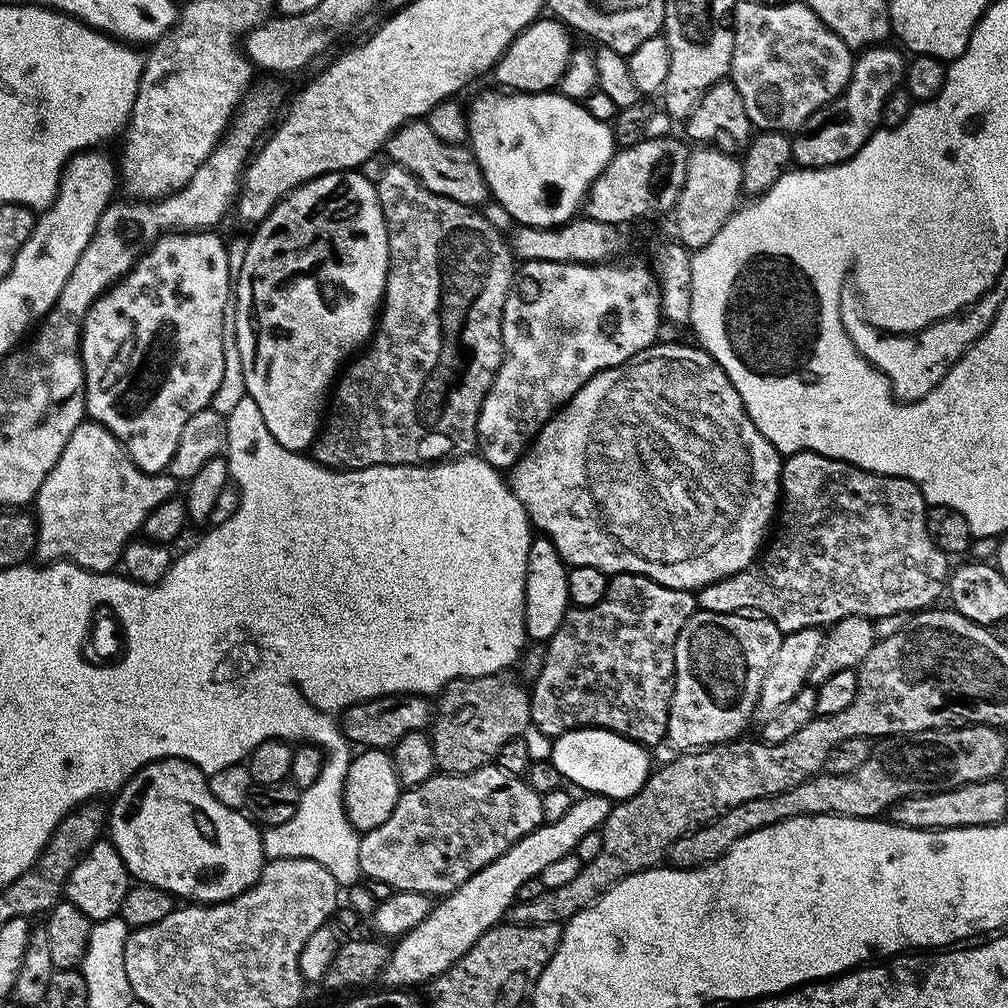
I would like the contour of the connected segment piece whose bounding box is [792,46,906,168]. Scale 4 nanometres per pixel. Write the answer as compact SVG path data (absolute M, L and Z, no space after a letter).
M873 46L863 49L855 57L852 77L843 94L831 100L824 108L818 109L811 126L792 136L792 158L800 168L829 168L846 162L854 154L858 154L858 150L862 150L866 141L881 127L884 99L906 80L905 53L899 47L888 47Z

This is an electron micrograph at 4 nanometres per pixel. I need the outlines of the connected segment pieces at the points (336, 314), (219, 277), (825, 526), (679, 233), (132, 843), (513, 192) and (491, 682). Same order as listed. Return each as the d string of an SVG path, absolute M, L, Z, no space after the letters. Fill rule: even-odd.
M349 170L331 172L301 184L293 192L289 192L284 199L279 200L272 207L271 214L255 225L253 232L256 233L251 233L246 250L246 262L242 262L242 270L234 280L234 312L236 308L234 327L238 334L238 354L242 354L242 374L246 378L246 395L254 398L254 402L258 402L262 422L266 422L266 430L270 430L270 434L274 434L277 442L286 446L286 450L303 453L305 450L311 449L312 444L316 441L322 427L322 413L325 411L330 389L333 387L342 365L357 349L369 343L378 323L378 313L384 299L384 287L388 281L386 222L382 218L382 206L378 202L375 183L367 180L360 170Z
M201 230L170 232L161 236L118 283L96 297L91 310L86 314L83 326L80 327L80 361L84 367L84 406L87 415L97 424L106 426L110 434L117 436L131 460L144 472L160 474L167 469L168 463L174 458L174 449L178 446L179 436L182 435L182 426L186 426L186 422L190 422L194 414L211 405L214 390L218 390L218 382L222 382L222 334L226 327L224 311L227 308L229 311L230 308L230 273L227 243L223 239L220 241L216 234L212 230Z
M793 452L783 457L780 466L780 498L778 501L778 523L770 543L763 549L758 563L744 571L717 580L715 584L707 584L695 593L697 605L706 612L738 612L741 614L759 614L775 622L781 634L806 630L807 628L823 629L825 626L837 624L842 618L864 616L870 621L878 621L890 614L915 614L927 610L937 603L939 596L946 592L946 581L950 575L949 557L930 538L928 533L928 510L922 490L914 482L901 476L880 476L876 472L867 472L845 460L835 460L817 452Z
M696 146L688 153L686 182L674 209L675 239L689 250L707 246L722 226L737 211L742 200L742 166L733 153L711 146Z
M171 756L165 760L151 760L145 768L139 768L124 783L123 788L115 793L112 802L112 808L110 804L110 811L106 816L106 828L109 833L112 831L110 833L112 845L118 850L122 862L128 868L128 875L133 881L168 892L173 898L179 898L181 896L184 899L181 901L184 902L221 904L224 900L229 900L245 892L251 884L256 882L257 878L260 877L260 872L264 869L266 857L264 854L264 836L262 835L261 829L243 811L222 806L222 802L218 802L218 798L214 798L214 794L210 794L210 790L208 789L208 776L198 771L189 760L179 760L177 756Z
M495 90L496 92L484 92L472 108L467 109L468 114L468 144L476 156L478 166L488 183L488 190L493 201L500 203L509 211L513 221L517 225L525 224L535 228L557 228L560 224L567 224L581 211L582 205L588 195L588 187L602 174L602 170L612 161L614 155L614 137L612 129L607 123L594 114L590 114L583 103L561 96L559 91L549 90L547 92L514 92L511 90Z
M503 671L492 676L453 680L439 693L440 705L435 705L430 735L436 766L441 773L459 774L478 770L493 763L506 742L523 737L532 722L530 692L515 675L508 675L512 674Z

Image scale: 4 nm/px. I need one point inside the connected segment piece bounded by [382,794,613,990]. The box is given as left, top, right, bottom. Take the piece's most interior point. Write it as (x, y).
(483, 901)

